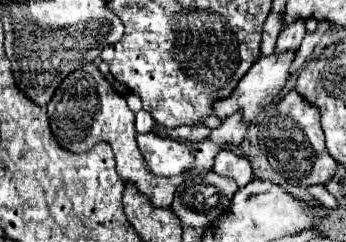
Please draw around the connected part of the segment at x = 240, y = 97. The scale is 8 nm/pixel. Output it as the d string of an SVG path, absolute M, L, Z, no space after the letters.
M284 52L282 56L262 56L258 58L256 64L252 64L252 68L244 74L244 78L238 82L238 86L234 88L234 92L228 96L228 98L222 98L222 100L216 100L212 104L212 110L216 114L216 118L220 120L226 120L228 116L232 116L232 112L242 112L242 118L246 124L252 124L254 118L264 110L266 104L270 104L274 100L274 96L284 88L286 80L288 80L288 70L290 70L290 64L292 64L294 56L290 56L288 52Z

